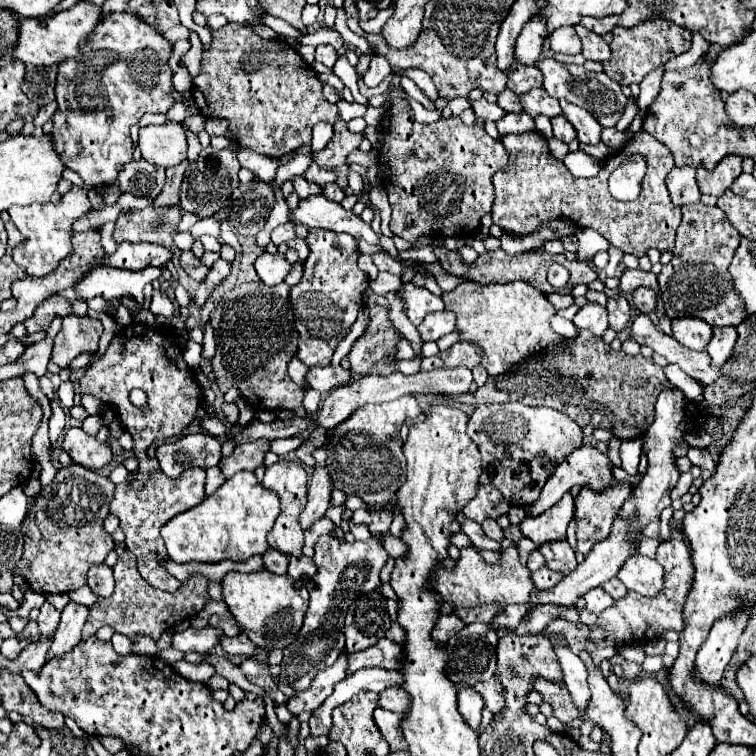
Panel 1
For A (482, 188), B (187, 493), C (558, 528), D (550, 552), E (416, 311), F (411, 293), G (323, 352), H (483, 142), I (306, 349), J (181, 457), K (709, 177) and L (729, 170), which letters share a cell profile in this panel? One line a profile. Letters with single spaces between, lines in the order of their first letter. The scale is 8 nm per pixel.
A H
B
C
D
E F
G I
J
K L

